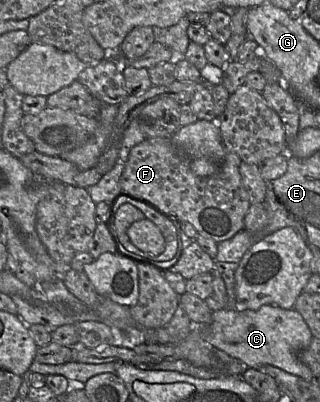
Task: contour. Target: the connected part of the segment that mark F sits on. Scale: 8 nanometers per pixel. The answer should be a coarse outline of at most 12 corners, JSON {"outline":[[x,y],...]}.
{"outline":[[170,138],[132,148],[120,186],[219,243],[251,206],[242,159],[194,174]]}

